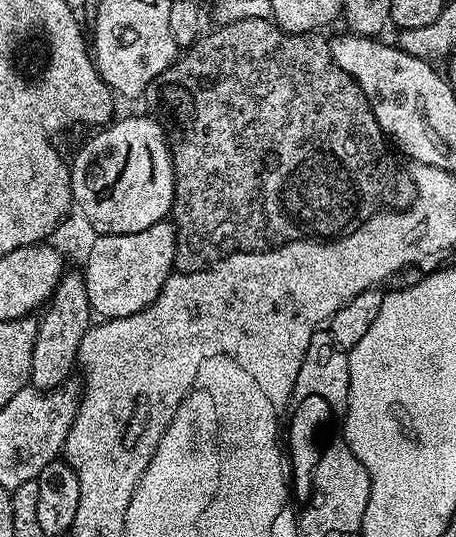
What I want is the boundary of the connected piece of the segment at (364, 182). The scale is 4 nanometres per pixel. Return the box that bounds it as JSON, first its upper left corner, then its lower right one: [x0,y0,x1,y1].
[146,18,416,273]

